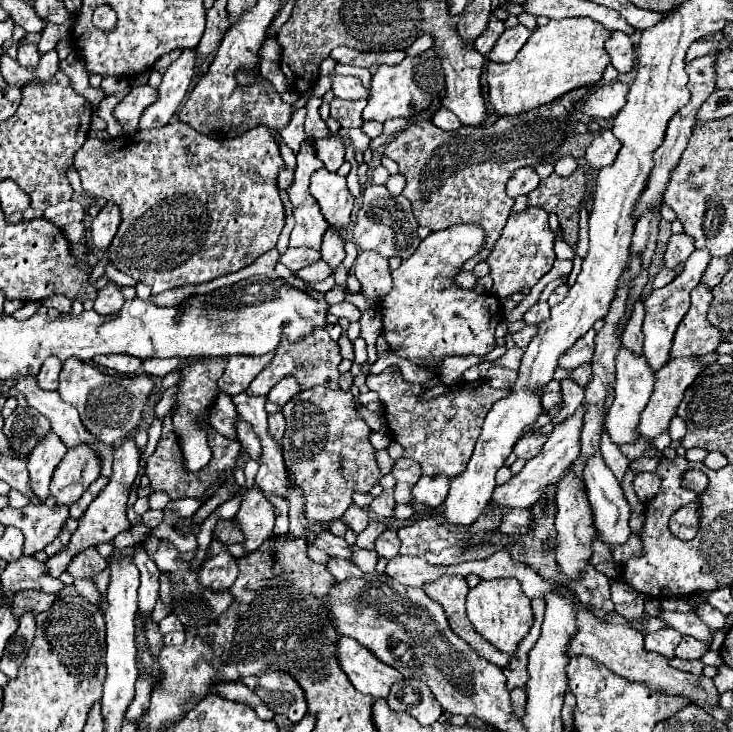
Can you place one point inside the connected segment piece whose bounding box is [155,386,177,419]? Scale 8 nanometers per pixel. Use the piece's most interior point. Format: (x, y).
(164, 406)

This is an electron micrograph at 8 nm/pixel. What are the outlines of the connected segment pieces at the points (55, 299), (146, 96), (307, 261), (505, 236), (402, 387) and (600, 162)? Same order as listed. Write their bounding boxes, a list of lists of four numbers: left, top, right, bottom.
[[45,295,71,313],[115,85,159,135],[279,247,321,271],[487,207,555,297],[367,367,507,479],[585,129,621,171]]

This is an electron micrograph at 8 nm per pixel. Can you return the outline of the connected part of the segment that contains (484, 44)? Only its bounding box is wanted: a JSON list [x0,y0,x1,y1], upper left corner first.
[475,15,505,57]

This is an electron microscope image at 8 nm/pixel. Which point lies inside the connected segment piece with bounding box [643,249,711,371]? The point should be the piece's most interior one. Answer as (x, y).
(664, 308)

